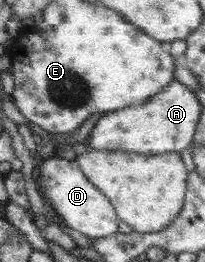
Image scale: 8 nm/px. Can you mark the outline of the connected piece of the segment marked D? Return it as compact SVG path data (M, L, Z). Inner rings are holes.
M55 157L40 166L40 184L44 186L42 198L54 206L64 222L91 239L105 239L116 235L121 224L116 205L88 175L79 159Z

